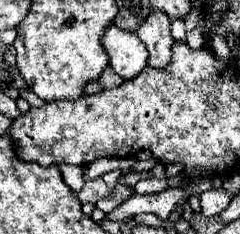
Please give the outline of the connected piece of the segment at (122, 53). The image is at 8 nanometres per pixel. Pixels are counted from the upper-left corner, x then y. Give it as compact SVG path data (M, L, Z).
M109 25L101 37L101 43L109 55L109 65L123 79L133 79L147 65L149 53L131 31Z

